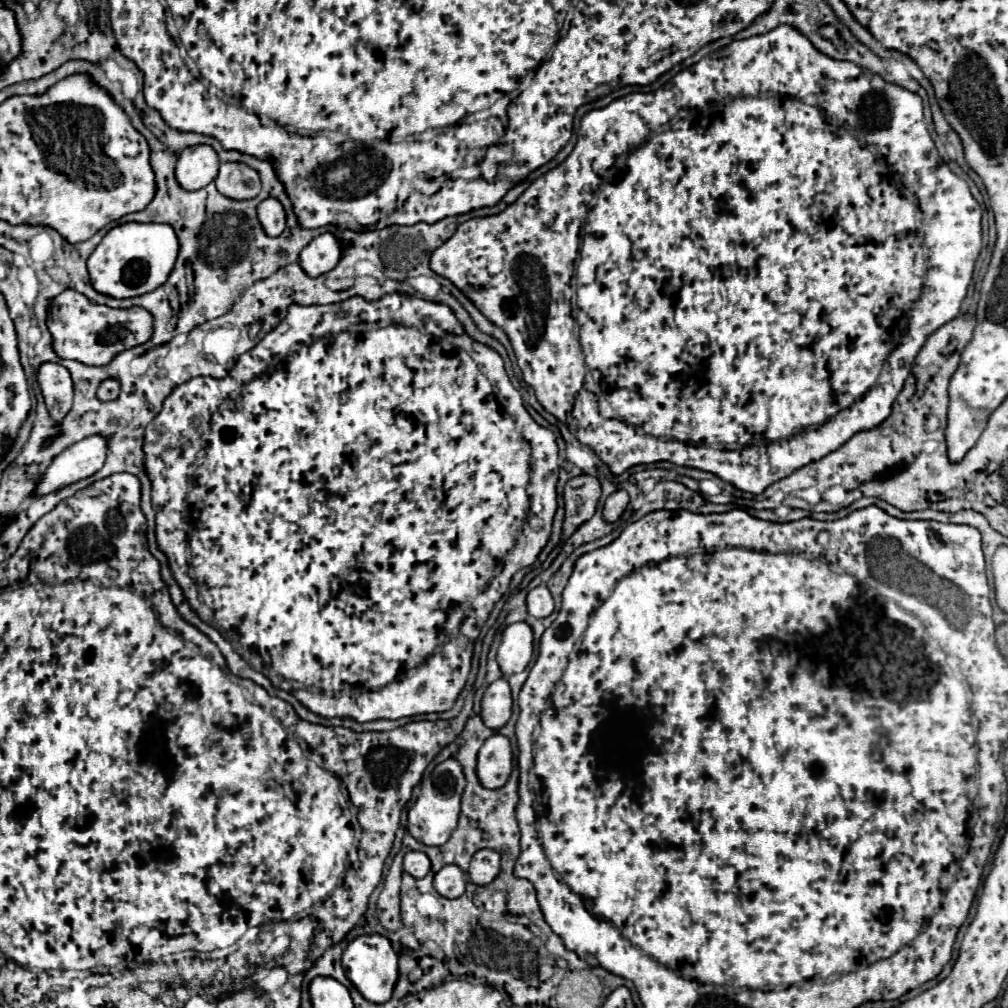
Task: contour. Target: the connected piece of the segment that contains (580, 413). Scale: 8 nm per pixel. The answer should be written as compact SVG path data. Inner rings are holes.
M780 25L770 33L764 35L756 35L750 39L742 39L742 41L732 41L730 45L726 45L726 49L716 51L718 55L708 55L702 57L696 65L688 67L688 71L682 71L674 76L674 83L668 87L659 88L652 93L630 93L624 95L620 99L614 99L610 105L602 107L602 109L592 109L582 117L580 129L578 129L578 143L574 147L574 151L568 155L568 159L558 165L558 169L548 171L546 175L538 177L534 183L530 183L530 187L512 203L508 205L502 213L498 215L488 215L488 217L474 217L466 223L462 223L456 233L432 253L430 259L430 269L434 269L434 273L450 279L460 291L464 291L472 303L498 327L502 327L506 331L506 335L510 337L510 343L514 347L516 359L518 359L518 367L522 369L522 377L524 381L534 389L536 399L540 401L540 405L552 413L558 421L566 423L568 429L578 437L578 441L582 445L588 445L612 471L612 475L620 475L626 469L634 467L634 465L648 465L648 463L656 463L656 461L670 461L674 465L682 465L682 467L694 467L694 469L702 469L702 471L710 471L714 475L718 475L720 479L732 483L734 487L748 491L748 493L762 493L766 487L770 487L772 483L788 477L790 473L794 473L796 469L822 459L824 455L836 451L840 445L844 445L852 435L860 433L860 431L868 431L878 427L892 411L892 403L896 399L896 395L902 391L902 385L912 369L912 361L918 355L918 351L924 347L928 335L932 335L938 327L946 325L948 321L956 319L956 315L960 313L960 303L966 297L968 285L972 281L972 271L974 271L974 263L976 257L980 253L982 247L982 227L980 227L980 219L982 219L982 209L978 205L978 201L970 195L968 183L964 179L958 179L948 165L942 161L942 157L938 155L934 141L928 133L928 127L924 123L924 115L922 115L922 99L900 87L900 85L892 85L886 83L878 73L872 73L870 69L862 69L856 63L850 61L836 61L824 53L820 53L806 35L802 35L796 27L792 25ZM816 93L818 95L818 103L824 111L820 111L820 107L816 105L806 105L802 101L802 97ZM866 95L868 95L868 133L866 133L866 119L864 119L864 103L866 103ZM589 191L594 195L598 193L598 201L596 205L590 209L589 201L586 200L586 192ZM572 277L576 283L576 315L572 315L574 311L574 287L572 287ZM586 369L592 373L594 383L598 385L598 389L602 393L606 393L610 407L616 413L616 419L606 419L600 415L598 409L598 397L592 391L584 389L584 375ZM884 369L888 369L888 379L880 379L880 375L884 373Z

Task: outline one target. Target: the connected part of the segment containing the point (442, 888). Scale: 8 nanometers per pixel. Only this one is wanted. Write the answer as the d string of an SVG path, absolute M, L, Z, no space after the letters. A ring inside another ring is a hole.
M446 865L434 875L434 889L448 899L456 899L464 893L466 877L464 871L456 865Z

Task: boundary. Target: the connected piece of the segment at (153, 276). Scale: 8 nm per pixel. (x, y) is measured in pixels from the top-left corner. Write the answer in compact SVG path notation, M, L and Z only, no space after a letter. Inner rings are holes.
M124 223L110 229L104 235L102 243L94 249L94 253L88 259L88 271L96 291L116 299L128 299L150 293L162 283L166 283L170 271L174 269L176 257L178 257L178 237L170 225Z

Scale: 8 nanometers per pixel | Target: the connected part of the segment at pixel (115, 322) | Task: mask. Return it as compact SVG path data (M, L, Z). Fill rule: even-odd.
M66 289L52 301L48 329L54 337L54 351L58 357L74 359L84 365L96 367L108 365L118 353L146 343L154 333L152 315L144 307L112 309L106 305L92 303L86 295L74 289Z

